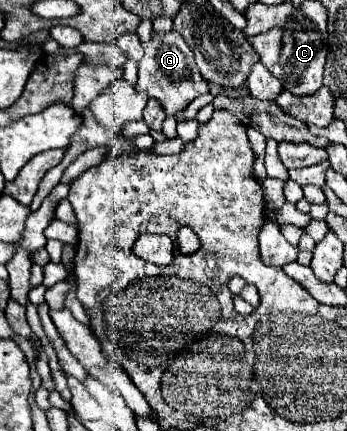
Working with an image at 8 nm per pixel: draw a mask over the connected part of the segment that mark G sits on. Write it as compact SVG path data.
M167 31L167 33L153 33L151 41L143 45L145 55L139 61L139 81L135 85L135 89L141 93L147 93L153 99L159 99L159 103L163 105L167 115L173 115L181 109L185 109L195 97L209 93L209 85L207 81L203 81L197 73L195 67L195 57L193 51L189 49L189 45L185 43L185 39L181 37L181 33L177 31Z

